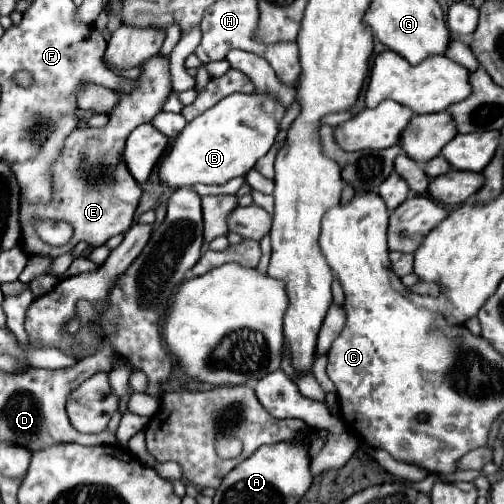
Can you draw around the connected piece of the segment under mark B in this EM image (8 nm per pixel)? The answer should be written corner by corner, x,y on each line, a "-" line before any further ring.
237,92
237,94
223,98
211,110
207,110
205,114
191,120
181,130
181,134
173,140
167,154
159,162
161,184
177,190
177,188
195,186
195,184
225,184
231,178
245,176
255,166
255,162
259,158
263,158
269,152
269,148
273,146
283,114
285,114
285,108
279,102
275,102
275,98
269,94
255,94
255,92
253,94
241,94
241,92

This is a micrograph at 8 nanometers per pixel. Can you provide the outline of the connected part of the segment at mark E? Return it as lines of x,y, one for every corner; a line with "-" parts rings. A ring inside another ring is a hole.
161,56
149,58
149,62
143,64
145,70
141,74
141,86
133,94
121,94
121,102
109,116
109,124
105,128
89,128
81,130
77,128
65,142
65,150
61,158
53,164
53,200
49,204
21,204
21,238
23,248
27,254
33,256
61,256
81,240
91,244
91,250
105,244
109,236
123,234
133,224
133,212
141,198
141,188
129,174
125,162
123,162
123,148
125,138
135,130
137,126
149,122
153,114
157,114
163,108
163,102
171,94
171,82
169,82
169,62
-
35,220
53,220
53,222
67,222
73,226
73,236
63,246
49,246
43,242
33,222

